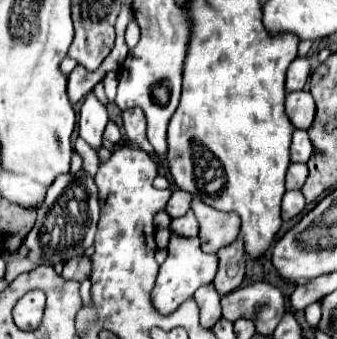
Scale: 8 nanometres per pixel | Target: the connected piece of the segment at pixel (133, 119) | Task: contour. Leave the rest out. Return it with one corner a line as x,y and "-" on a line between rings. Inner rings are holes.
138,107
128,109
122,113
122,119
124,119
124,131
126,131
130,143
138,145
146,153
154,155
154,147
150,145
150,141
146,137
146,115
144,115
144,111

